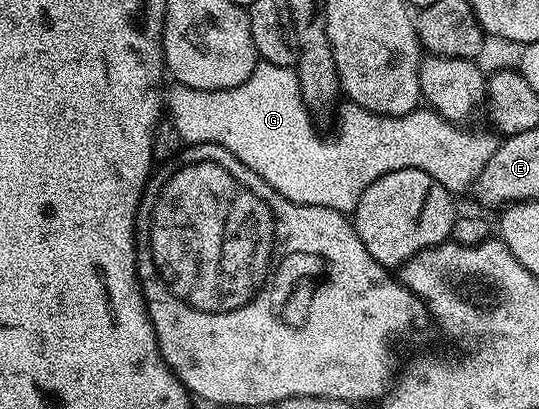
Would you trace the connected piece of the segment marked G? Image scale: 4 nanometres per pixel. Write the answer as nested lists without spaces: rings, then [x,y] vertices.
[[[257,61],[254,72],[242,84],[225,90],[199,90],[189,86],[177,85],[172,95],[167,95],[166,110],[170,113],[170,121],[179,132],[181,139],[188,144],[218,144],[226,148],[246,168],[258,172],[274,192],[286,196],[294,204],[303,206],[321,206],[334,208],[338,213],[348,216],[355,211],[358,200],[362,200],[362,192],[374,184],[386,172],[394,172],[402,168],[418,168],[447,190],[459,192],[475,183],[476,178],[486,168],[488,155],[496,151],[498,138],[492,134],[471,134],[459,125],[447,122],[431,108],[417,108],[401,118],[385,118],[379,114],[371,114],[366,108],[348,102],[340,114],[340,127],[336,130],[336,142],[324,142],[312,123],[313,115],[305,102],[298,76],[291,66],[279,66],[269,62]]]

